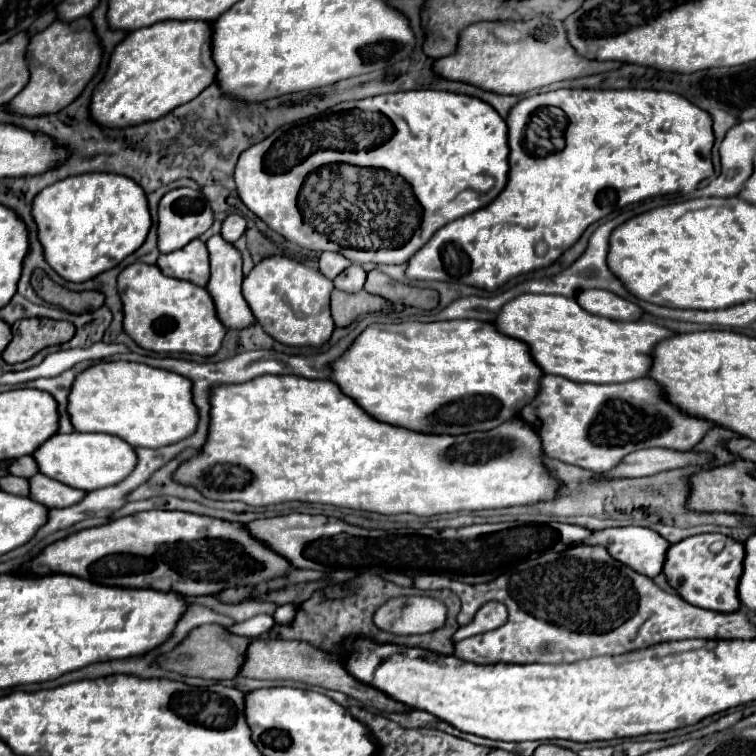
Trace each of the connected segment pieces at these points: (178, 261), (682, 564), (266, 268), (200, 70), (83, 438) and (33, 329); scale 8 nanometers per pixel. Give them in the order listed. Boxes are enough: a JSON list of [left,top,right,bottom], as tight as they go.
[[157,240,209,286],[663,534,743,612],[243,256,335,348],[91,20,217,128],[33,434,137,492],[1,318,75,364]]

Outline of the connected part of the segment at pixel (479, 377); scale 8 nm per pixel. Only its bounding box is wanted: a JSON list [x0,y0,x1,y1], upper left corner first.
[331,320,543,436]

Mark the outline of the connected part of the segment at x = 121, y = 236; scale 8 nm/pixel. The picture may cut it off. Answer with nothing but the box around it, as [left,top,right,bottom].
[33,174,151,282]

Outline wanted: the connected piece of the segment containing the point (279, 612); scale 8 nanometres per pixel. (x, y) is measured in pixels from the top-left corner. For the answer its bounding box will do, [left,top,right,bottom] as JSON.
[273,604,295,624]

